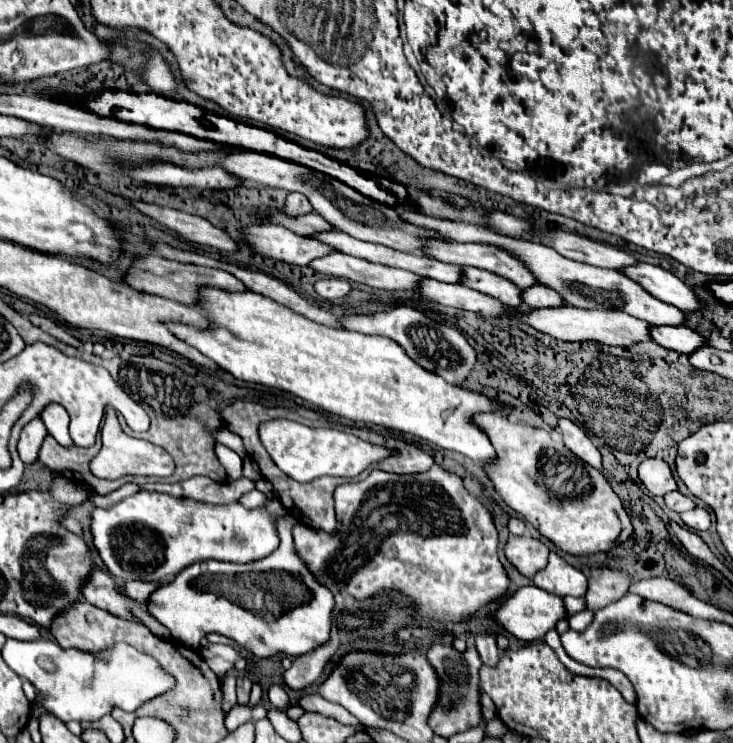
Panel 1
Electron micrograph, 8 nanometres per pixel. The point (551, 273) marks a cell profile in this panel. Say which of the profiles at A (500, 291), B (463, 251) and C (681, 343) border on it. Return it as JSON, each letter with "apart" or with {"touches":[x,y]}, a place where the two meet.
{"A":"apart","B":{"touches":[500,248]},"C":{"touches":[668,325]}}

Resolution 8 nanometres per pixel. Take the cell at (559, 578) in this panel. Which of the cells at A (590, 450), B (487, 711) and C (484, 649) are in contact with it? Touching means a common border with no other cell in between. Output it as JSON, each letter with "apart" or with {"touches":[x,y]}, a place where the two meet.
{"A":"apart","B":"apart","C":"apart"}

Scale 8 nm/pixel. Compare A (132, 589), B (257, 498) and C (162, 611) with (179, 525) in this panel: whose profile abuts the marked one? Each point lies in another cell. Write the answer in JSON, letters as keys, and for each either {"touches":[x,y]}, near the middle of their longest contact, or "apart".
{"A":{"touches":[139,580]},"B":{"touches":[252,507]},"C":{"touches":[234,561]}}

